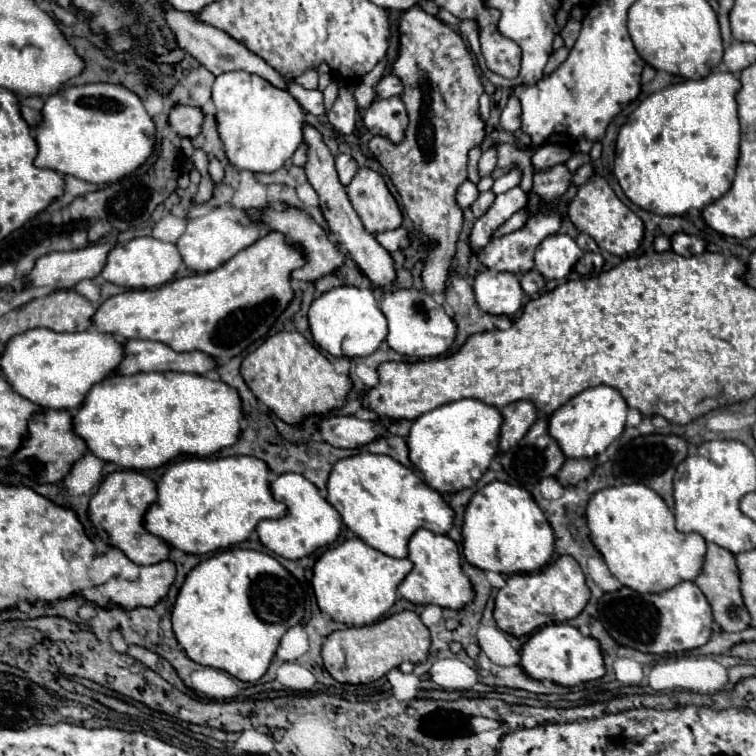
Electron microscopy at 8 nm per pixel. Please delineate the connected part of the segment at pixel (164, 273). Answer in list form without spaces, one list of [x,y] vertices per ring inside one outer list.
[[[142,236],[142,238],[132,238],[130,242],[112,248],[100,276],[106,282],[112,282],[124,288],[156,288],[170,282],[180,264],[182,264],[182,258],[178,254],[176,244],[162,242],[152,236]]]

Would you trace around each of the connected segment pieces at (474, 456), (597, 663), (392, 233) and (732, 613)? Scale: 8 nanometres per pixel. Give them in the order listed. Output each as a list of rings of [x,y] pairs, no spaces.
[[[466,398],[466,400],[456,400],[452,404],[438,406],[438,408],[430,410],[414,420],[410,434],[406,438],[406,444],[410,450],[410,462],[424,476],[424,482],[430,488],[434,488],[440,494],[456,494],[464,488],[474,486],[480,480],[480,476],[488,470],[490,460],[498,452],[498,428],[500,428],[500,424],[502,424],[502,416],[498,416],[498,408],[486,406],[480,400]]]
[[[550,624],[536,630],[520,650],[520,668],[534,680],[550,680],[562,686],[576,686],[604,676],[604,660],[594,638],[586,638],[570,624]]]
[[[396,228],[396,230],[388,230],[388,232],[380,232],[376,234],[376,240],[380,242],[382,248],[386,248],[388,252],[394,250],[402,250],[408,246],[408,236],[404,228]]]
[[[708,542],[704,566],[702,566],[702,572],[698,574],[698,578],[694,580],[694,584],[702,590],[702,594],[710,602],[714,622],[724,632],[740,632],[750,626],[750,616],[748,616],[748,610],[744,608],[742,596],[740,596],[740,578],[738,578],[738,568],[736,568],[732,552]]]

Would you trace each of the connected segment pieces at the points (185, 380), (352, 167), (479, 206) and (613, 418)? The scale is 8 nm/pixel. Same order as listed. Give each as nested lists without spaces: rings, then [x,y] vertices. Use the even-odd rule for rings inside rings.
[[[140,372],[132,376],[108,376],[94,384],[82,406],[72,414],[72,432],[80,436],[88,450],[104,462],[114,462],[132,470],[150,470],[182,454],[210,456],[216,450],[234,444],[240,432],[240,416],[242,406],[238,392],[220,380],[182,372]]]
[[[338,154],[338,156],[336,156],[336,170],[338,170],[340,182],[342,182],[344,186],[348,186],[350,180],[352,180],[352,176],[354,176],[356,170],[358,170],[358,164],[356,164],[356,160],[354,160],[350,154]]]
[[[482,192],[482,194],[478,196],[478,200],[470,206],[470,208],[472,208],[472,212],[474,212],[474,216],[476,216],[476,218],[480,218],[480,216],[490,208],[490,204],[494,202],[494,198],[496,198],[496,196],[494,196],[492,192]]]
[[[594,386],[570,398],[550,416],[550,436],[558,440],[562,452],[566,452],[568,458],[596,458],[622,434],[626,426],[626,412],[628,404],[616,388]]]

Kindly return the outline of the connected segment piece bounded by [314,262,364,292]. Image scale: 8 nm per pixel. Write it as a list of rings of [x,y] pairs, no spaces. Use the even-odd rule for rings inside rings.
[[[346,262],[334,272],[318,278],[314,286],[316,286],[316,292],[326,292],[336,286],[360,286],[362,282],[364,282],[364,274],[360,274],[358,266],[354,266],[352,262]]]

